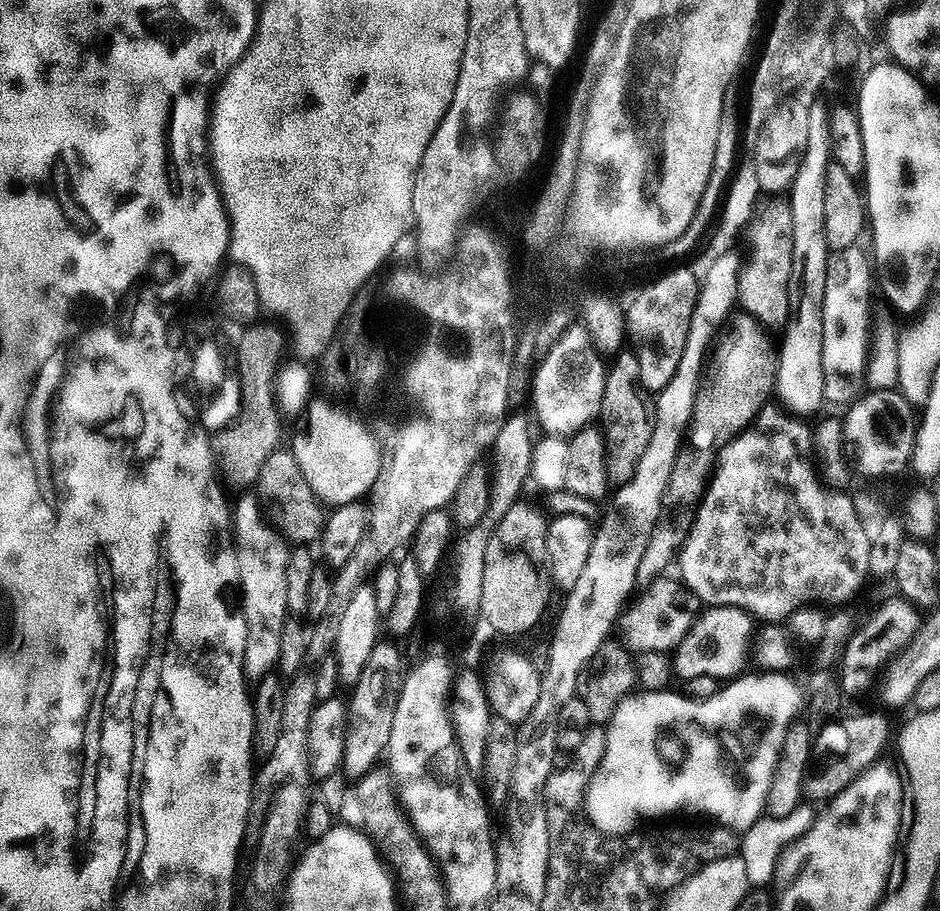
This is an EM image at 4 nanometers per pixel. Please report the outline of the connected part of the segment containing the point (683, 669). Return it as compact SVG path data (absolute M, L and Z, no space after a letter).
M709 607L692 621L692 629L686 638L671 653L672 671L681 681L690 678L714 678L727 682L745 671L744 663L749 663L750 649L754 644L753 617L743 608Z

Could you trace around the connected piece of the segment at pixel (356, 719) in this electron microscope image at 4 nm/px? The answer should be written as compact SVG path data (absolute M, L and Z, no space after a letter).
M388 638L377 642L374 650L370 650L370 658L366 662L366 670L362 670L362 678L358 678L358 682L351 689L342 771L352 782L362 779L372 767L381 761L390 742L390 730L394 726L396 697L400 691L402 673L405 671L404 660L400 657L400 648L396 644L399 643Z

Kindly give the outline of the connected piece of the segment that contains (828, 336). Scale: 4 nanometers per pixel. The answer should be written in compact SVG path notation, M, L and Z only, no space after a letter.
M863 247L847 248L829 255L826 266L826 286L822 294L820 307L821 338L820 366L824 383L824 399L830 405L847 405L857 399L858 393L865 387L866 357L870 349L870 314L868 316L868 298L874 294L874 272L870 267L870 256Z

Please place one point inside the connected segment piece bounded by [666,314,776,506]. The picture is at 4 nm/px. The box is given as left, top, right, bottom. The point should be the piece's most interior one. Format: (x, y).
(743, 376)

